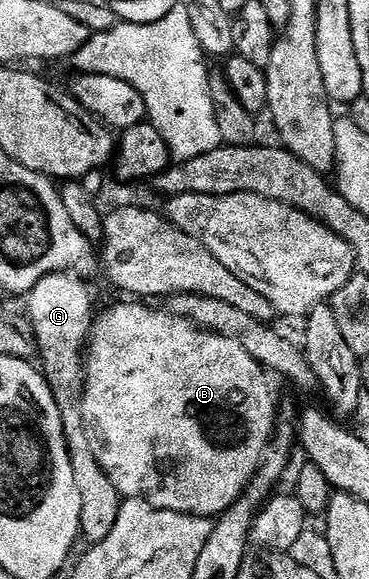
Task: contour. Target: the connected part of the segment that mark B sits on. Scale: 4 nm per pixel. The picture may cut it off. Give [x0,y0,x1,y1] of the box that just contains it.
[85,303,279,518]

